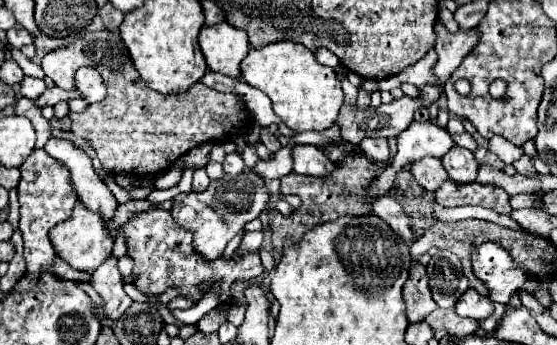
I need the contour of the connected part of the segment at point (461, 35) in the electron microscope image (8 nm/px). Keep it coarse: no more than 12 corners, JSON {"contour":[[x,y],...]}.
{"contour":[[435,25],[435,75],[447,81],[479,41],[479,31]]}

